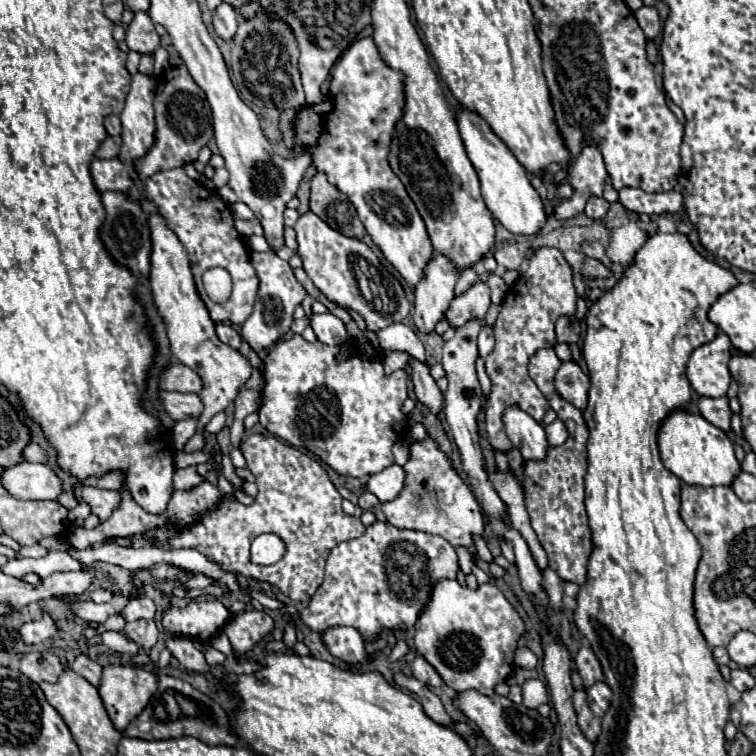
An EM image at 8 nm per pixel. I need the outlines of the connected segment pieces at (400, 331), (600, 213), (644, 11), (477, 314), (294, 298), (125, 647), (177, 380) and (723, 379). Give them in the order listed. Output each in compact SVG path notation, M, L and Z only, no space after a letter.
M392 323L386 329L380 329L378 339L384 351L406 351L418 361L426 361L424 345L420 343L416 331L404 323Z
M592 195L592 197L588 199L588 203L586 203L586 215L592 217L592 219L602 219L602 217L606 215L608 207L610 207L610 203L608 203L604 197Z
M640 7L636 13L634 13L640 29L644 31L646 39L656 39L660 29L662 29L662 23L660 23L660 17L658 17L658 11L654 7Z
M478 281L464 295L452 299L452 305L444 317L450 321L450 325L462 327L472 319L484 321L488 307L490 307L490 289L486 283Z
M254 251L252 253L252 265L258 273L260 289L258 289L254 311L246 319L246 323L240 327L240 335L256 353L262 353L264 349L278 343L290 331L290 325L292 325L292 319L294 319L292 317L294 309L296 309L296 305L302 303L306 291L296 281L288 261L282 261L274 251L266 251L266 253L256 253Z
M106 631L101 635L102 642L108 648L121 654L136 654L140 647L116 631Z
M172 365L162 373L160 387L164 391L180 391L180 393L200 393L202 379L186 365Z
M718 333L718 337L702 347L698 347L688 361L688 381L692 389L702 397L724 397L730 385L730 359L732 343L728 335Z

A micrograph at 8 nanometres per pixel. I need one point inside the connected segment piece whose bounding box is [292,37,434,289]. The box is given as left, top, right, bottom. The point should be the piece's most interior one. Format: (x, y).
(348, 135)

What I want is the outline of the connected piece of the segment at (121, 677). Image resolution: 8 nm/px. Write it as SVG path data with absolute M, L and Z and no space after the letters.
M126 665L104 667L102 685L98 691L114 727L120 733L124 733L128 723L142 713L152 693L156 691L156 685L158 685L156 675L142 667L140 669Z

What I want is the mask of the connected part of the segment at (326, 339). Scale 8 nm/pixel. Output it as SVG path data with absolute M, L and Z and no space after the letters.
M332 313L326 315L314 315L312 325L310 325L318 337L318 341L326 345L342 345L348 339L346 325Z

